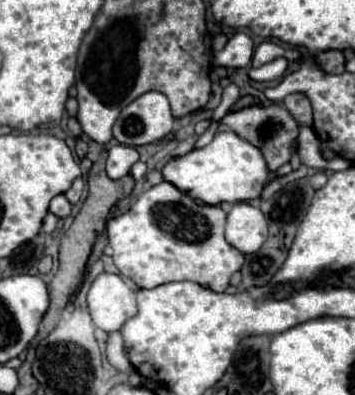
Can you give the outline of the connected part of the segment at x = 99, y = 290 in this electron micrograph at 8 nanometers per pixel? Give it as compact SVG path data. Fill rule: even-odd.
M113 273L97 275L87 293L87 305L93 323L107 333L119 331L125 319L137 315L135 291L131 291L127 283Z

